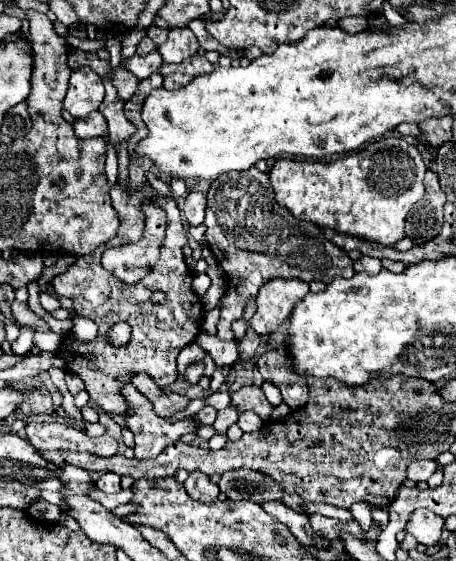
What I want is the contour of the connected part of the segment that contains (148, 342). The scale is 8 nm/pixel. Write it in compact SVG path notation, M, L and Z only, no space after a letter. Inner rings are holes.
M116 184L112 188L112 204L120 218L120 228L114 240L102 244L102 248L98 248L94 256L80 256L64 274L52 280L52 286L58 296L70 296L74 300L74 308L78 316L90 318L92 322L98 324L98 336L90 342L78 340L72 334L68 334L66 340L62 340L58 354L64 360L66 370L76 374L84 382L90 394L90 406L98 406L108 414L122 416L122 412L126 412L126 400L122 400L120 390L122 386L132 384L132 378L136 374L140 372L148 374L158 384L158 388L166 388L176 380L176 356L186 344L190 344L200 334L200 324L204 314L202 314L200 298L192 290L192 270L186 266L184 254L182 254L184 244L188 244L188 236L182 232L182 220L180 220L178 208L176 206L170 208L170 204L176 204L176 202L172 198L166 198L166 200L156 198L152 190L140 190L128 196L126 190ZM142 200L154 200L156 204L160 204L162 210L170 210L172 214L168 214L166 236L162 240L160 258L156 266L138 284L130 286L122 280L116 280L114 276L104 276L106 270L100 264L100 256L110 246L130 244L142 238L142 224L144 224ZM154 290L166 292L164 304L150 302L150 294ZM120 320L132 326L132 340L126 346L128 352L110 348L104 336L106 330Z

